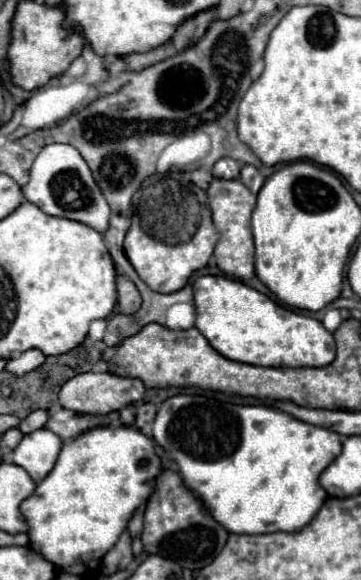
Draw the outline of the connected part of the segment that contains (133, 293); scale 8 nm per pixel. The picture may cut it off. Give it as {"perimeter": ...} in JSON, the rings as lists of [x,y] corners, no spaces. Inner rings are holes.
{"perimeter":[[[119,277],[117,279],[117,291],[119,291],[121,313],[125,313],[125,315],[137,313],[141,307],[141,295],[139,295],[137,287],[127,277]]]}

